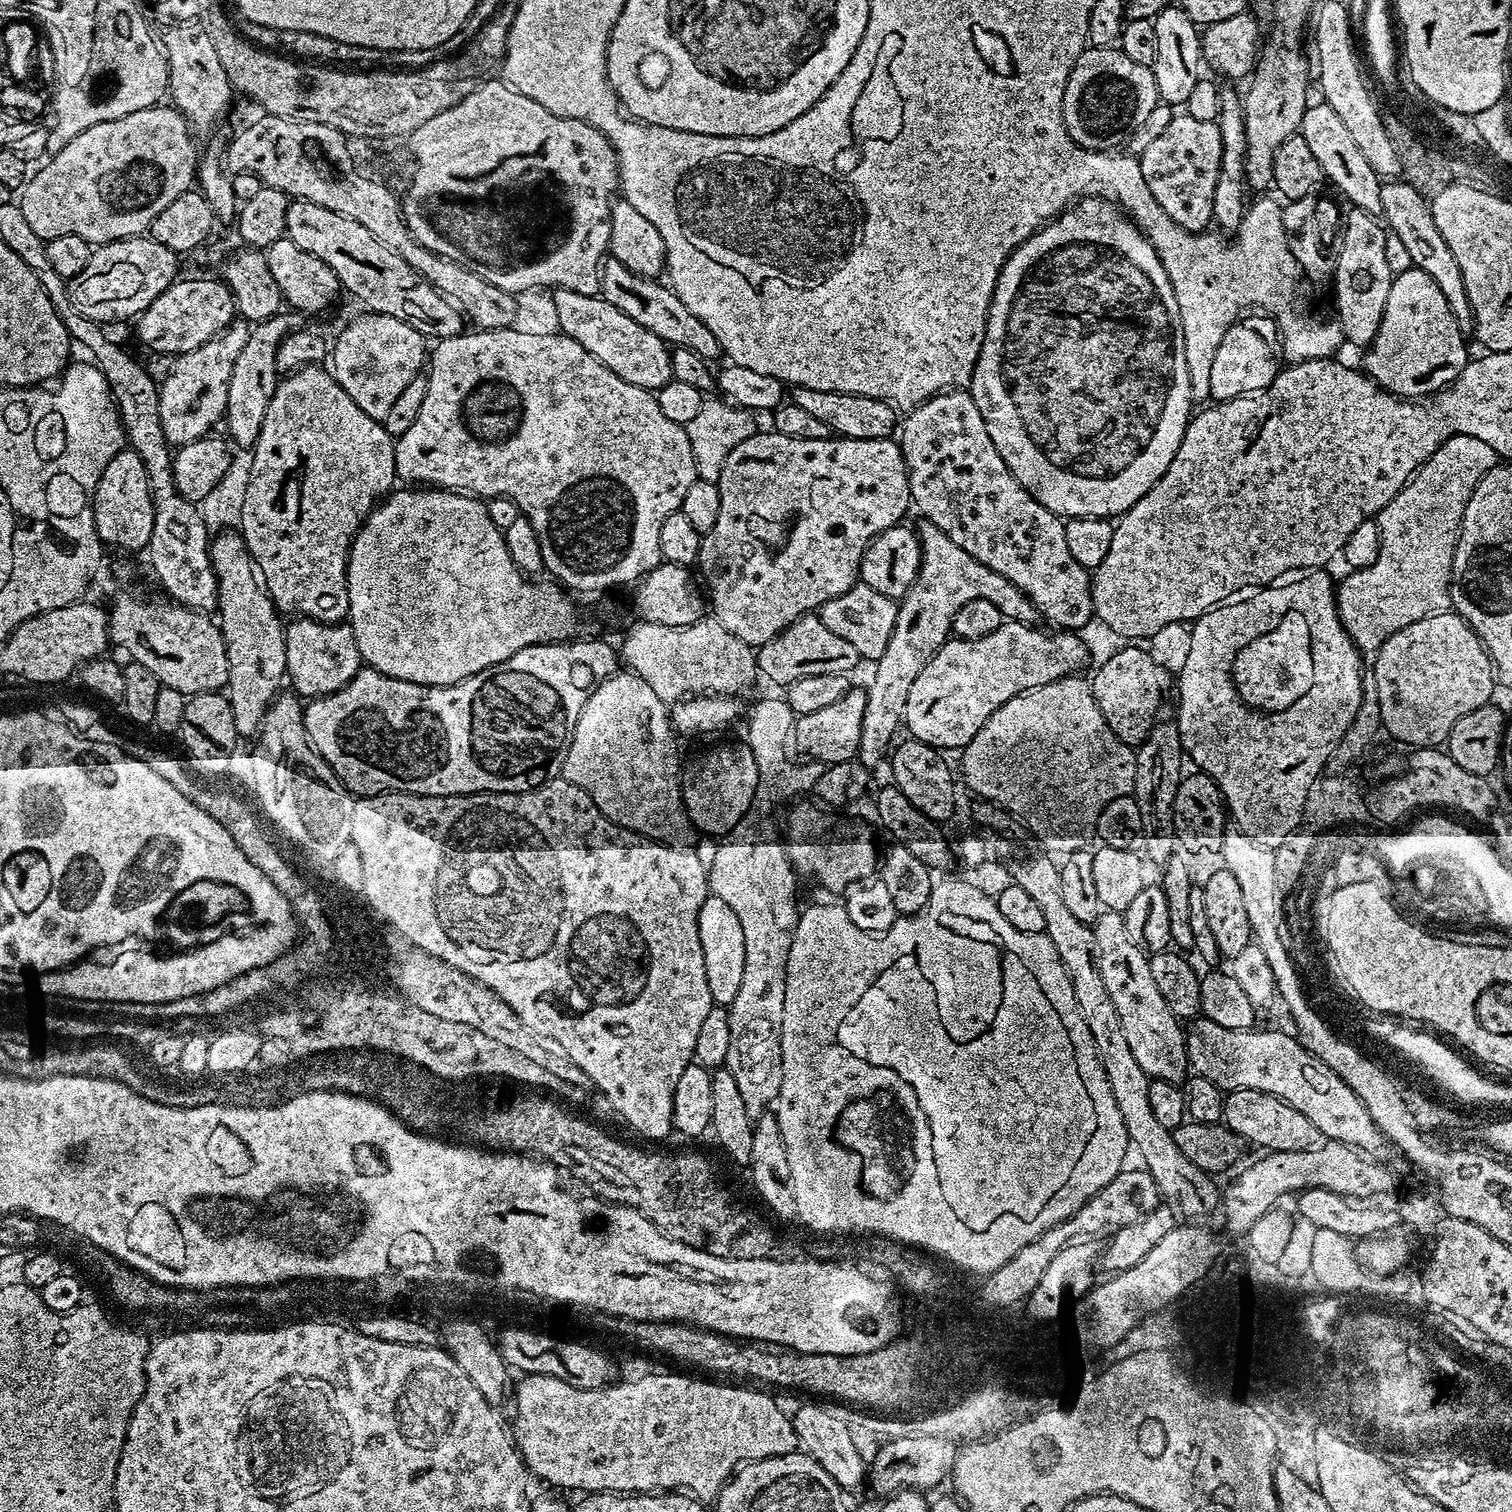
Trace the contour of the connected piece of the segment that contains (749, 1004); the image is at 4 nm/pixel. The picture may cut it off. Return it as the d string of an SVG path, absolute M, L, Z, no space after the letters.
M748 828L741 836L735 836L717 846L706 871L711 895L722 898L742 926L742 986L738 986L734 1002L726 1008L730 1040L723 1067L734 1078L748 1115L757 1118L775 1101L782 1082L780 1027L786 962L798 915L798 876L790 865L785 845L765 840L762 829Z

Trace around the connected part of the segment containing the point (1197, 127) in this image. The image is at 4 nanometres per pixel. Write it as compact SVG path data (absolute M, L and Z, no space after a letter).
M1187 114L1173 115L1170 126L1166 126L1166 130L1162 130L1162 135L1160 135L1154 142L1144 144L1142 150L1144 150L1144 153L1139 153L1138 156L1140 165L1142 166L1142 178L1146 178L1146 186L1150 186L1150 194L1154 194L1154 202L1158 202L1158 206L1162 206L1162 210L1166 210L1166 214L1170 214L1170 218L1173 220L1173 222L1176 223L1178 226L1182 226L1187 232L1203 233L1205 229L1207 229L1204 227L1206 227L1207 224L1211 225L1213 223L1212 215L1214 214L1214 186L1218 186L1218 170L1222 166L1222 134L1220 133L1219 123L1214 120L1211 120L1210 122L1198 122L1198 118L1190 118L1189 116L1187 116Z

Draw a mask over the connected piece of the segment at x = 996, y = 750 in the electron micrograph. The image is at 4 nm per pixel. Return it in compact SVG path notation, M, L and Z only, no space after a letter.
M1080 674L1063 676L1054 682L1046 682L1046 686L1031 688L1014 698L1010 698L1005 704L1000 704L998 710L994 710L994 714L990 714L990 718L986 718L982 730L978 730L978 734L974 734L972 741L962 750L965 786L981 801L999 804L1000 807L1010 813L1017 812L1019 819L1023 823L1025 820L1029 830L1044 844L1064 844L1067 840L1082 835L1087 828L1089 831L1090 826L1095 825L1096 819L1102 814L1102 810L1107 804L1114 802L1114 798L1132 795L1134 774L1136 773L1136 754L1133 745L1121 742L1110 730L1110 726L1106 726L1106 718L1102 718L1102 710L1098 710L1092 697L1092 685L1085 677L1084 680L1082 677L1083 675Z

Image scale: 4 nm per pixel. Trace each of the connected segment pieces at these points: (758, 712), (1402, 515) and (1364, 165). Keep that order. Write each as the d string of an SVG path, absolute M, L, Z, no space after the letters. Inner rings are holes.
M772 696L769 700L760 700L752 709L747 709L748 737L746 743L748 749L754 754L760 771L760 784L758 787L758 804L768 808L795 792L804 792L815 785L822 771L821 765L816 762L804 762L808 764L795 764L788 760L788 744L790 748L790 733L794 728L794 713L787 699Z
M1451 436L1378 517L1380 553L1369 568L1349 571L1336 590L1336 609L1361 654L1375 654L1398 630L1451 609L1450 582L1462 514L1474 486L1498 462L1494 446L1469 436Z
M1318 102L1318 104L1313 103L1309 106L1300 123L1299 135L1306 138L1310 151L1314 153L1314 158L1318 158L1327 183L1329 185L1332 183L1349 200L1352 208L1360 208L1363 212L1373 214L1383 213L1382 194L1380 193L1382 177L1374 172L1369 162L1366 162L1365 155L1358 150L1358 145L1346 130L1345 123L1330 105Z

